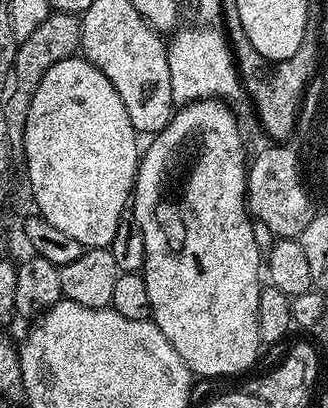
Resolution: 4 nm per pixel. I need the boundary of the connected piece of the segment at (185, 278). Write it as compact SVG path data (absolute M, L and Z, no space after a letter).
M220 98L200 99L188 102L174 110L167 129L148 140L149 148L142 150L137 164L137 180L131 196L131 218L143 233L145 246L145 265L143 274L147 281L147 293L151 297L151 319L157 328L171 341L175 353L188 365L190 372L197 375L237 375L245 371L257 359L257 350L263 347L259 337L259 297L263 286L263 256L252 232L254 220L251 218L245 197L245 177L247 174L247 155L245 143L241 140L241 127L228 107L228 102Z

